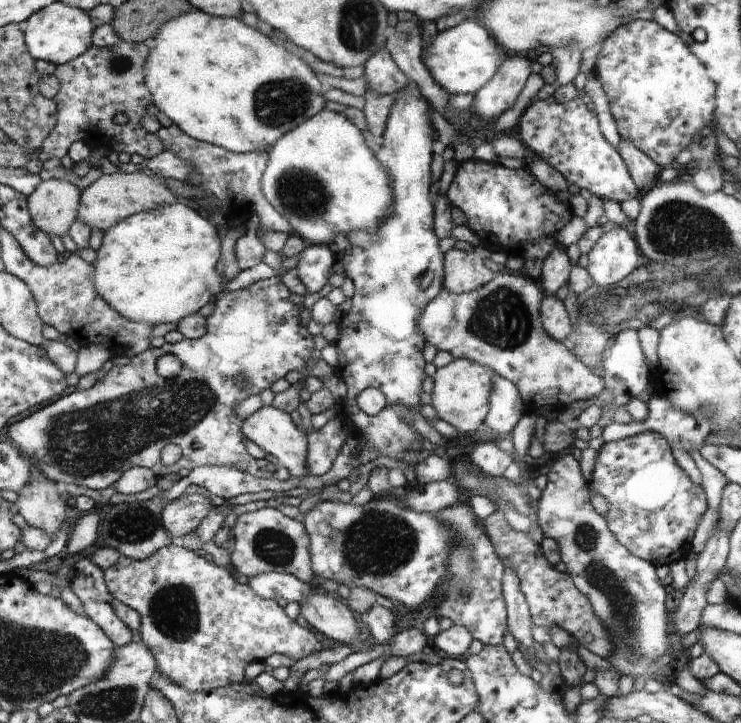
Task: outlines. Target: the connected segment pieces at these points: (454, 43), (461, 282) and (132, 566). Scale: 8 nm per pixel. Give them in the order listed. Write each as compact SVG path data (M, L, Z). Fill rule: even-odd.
M465 19L457 26L437 33L424 54L423 62L432 78L449 94L468 92L474 95L497 76L508 57L508 52L485 26Z
M453 247L445 254L445 285L450 292L468 294L492 281L492 276L476 252L460 252Z
M176 543L162 548L148 560L124 555L116 566L105 570L105 576L117 600L132 606L142 615L142 640L156 656L159 673L172 678L190 692L212 692L241 682L248 664L265 661L274 654L288 656L293 663L322 650L316 634L290 620L277 600L262 598L250 585L238 584L226 568L206 561L203 553Z

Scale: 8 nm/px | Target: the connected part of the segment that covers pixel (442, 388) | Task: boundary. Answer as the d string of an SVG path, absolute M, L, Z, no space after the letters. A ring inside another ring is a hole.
M454 359L449 365L437 368L433 375L433 389L428 403L436 411L436 416L456 428L464 436L476 432L489 414L489 399L493 392L496 372L488 366L482 366L470 359Z

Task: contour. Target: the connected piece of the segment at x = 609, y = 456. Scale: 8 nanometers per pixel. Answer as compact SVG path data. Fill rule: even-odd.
M642 432L605 442L598 450L590 490L594 490L594 494L602 496L608 502L608 512L604 517L613 534L634 555L653 563L660 572L667 570L676 560L688 558L686 552L692 552L692 538L696 538L697 527L709 508L705 490L702 490L702 486L696 486L674 458L666 438L656 432Z

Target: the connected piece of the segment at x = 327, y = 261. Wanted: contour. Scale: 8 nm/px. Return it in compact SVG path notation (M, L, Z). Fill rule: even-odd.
M307 244L296 257L300 258L295 266L298 270L298 278L306 286L310 299L321 295L322 286L326 284L328 272L334 264L334 254L326 246Z

